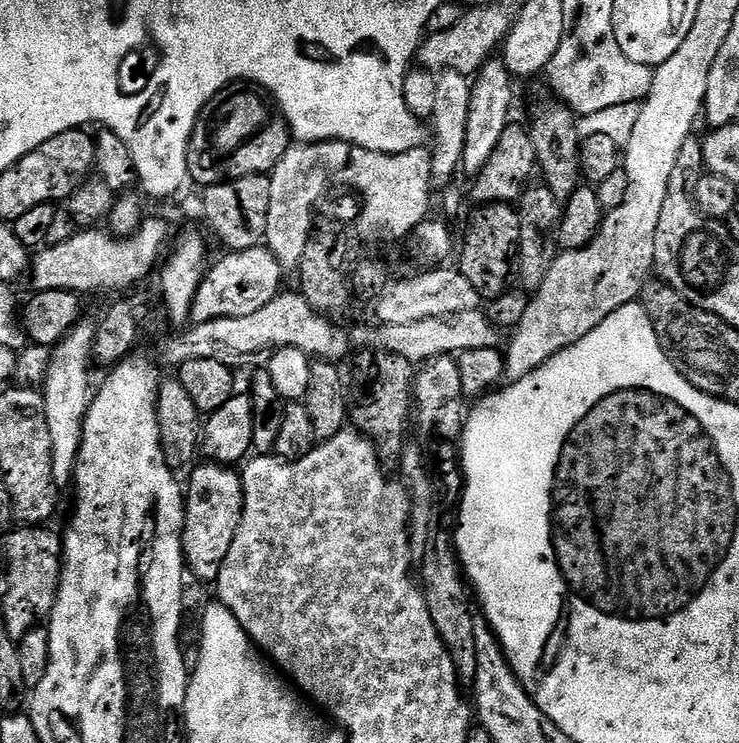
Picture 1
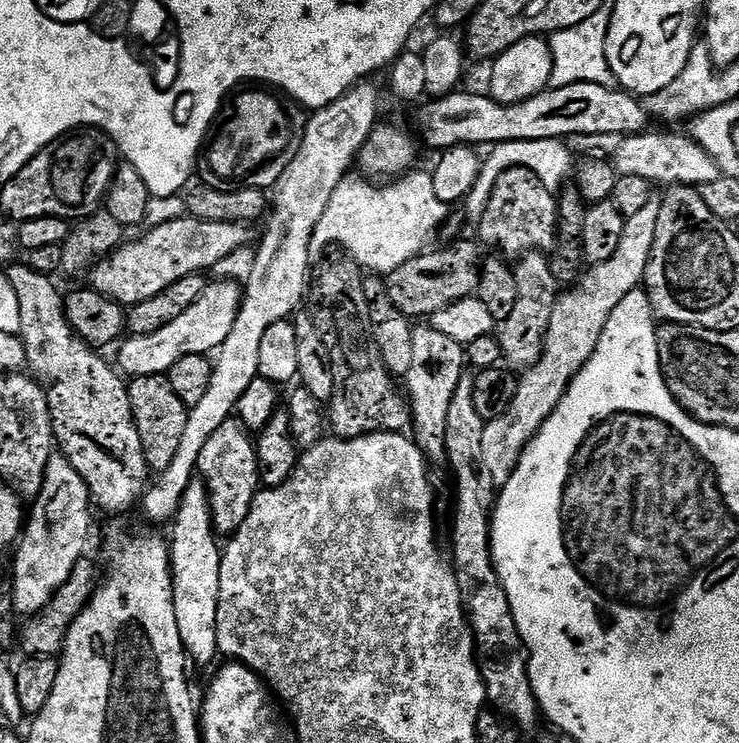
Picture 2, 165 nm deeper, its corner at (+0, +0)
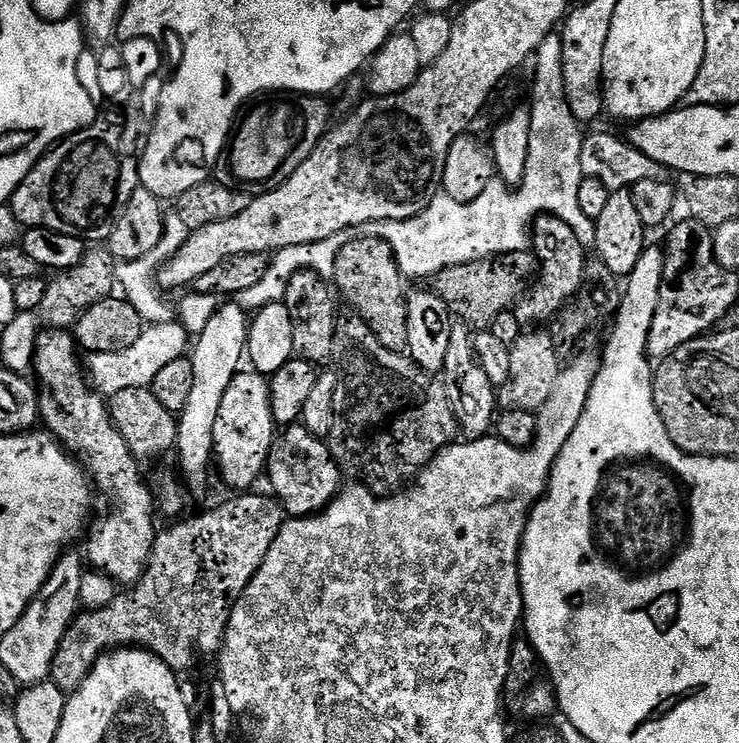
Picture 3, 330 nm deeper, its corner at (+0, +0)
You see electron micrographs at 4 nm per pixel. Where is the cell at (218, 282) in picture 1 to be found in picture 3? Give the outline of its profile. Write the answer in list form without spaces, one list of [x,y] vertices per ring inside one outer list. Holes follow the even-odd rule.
[[[149,323],[134,346],[126,346],[126,350],[117,352],[93,352],[87,357],[86,372],[90,377],[91,387],[105,398],[118,394],[118,390],[149,387],[166,365],[174,362],[174,358],[185,355],[189,344],[189,332],[181,323]]]

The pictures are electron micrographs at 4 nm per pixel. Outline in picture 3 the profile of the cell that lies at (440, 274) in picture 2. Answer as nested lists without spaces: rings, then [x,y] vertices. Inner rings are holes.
[[[531,251],[502,253],[442,270],[434,277],[434,290],[448,305],[454,306],[455,315],[463,323],[484,330],[498,314],[509,311],[525,295],[537,272],[536,257]]]

